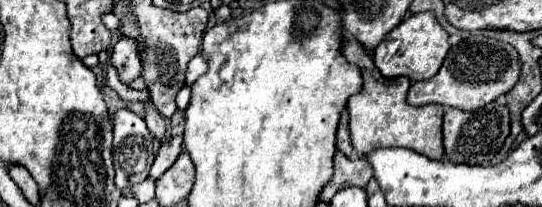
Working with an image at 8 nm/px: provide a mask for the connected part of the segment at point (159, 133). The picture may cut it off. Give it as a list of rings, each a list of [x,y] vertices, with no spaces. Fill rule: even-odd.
[[[148,100],[146,104],[144,104],[144,108],[146,108],[146,124],[148,124],[148,130],[152,132],[152,136],[160,142],[162,138],[164,138],[164,134],[166,134],[166,122],[164,122],[164,118],[156,112],[156,108],[154,108],[154,104]]]

